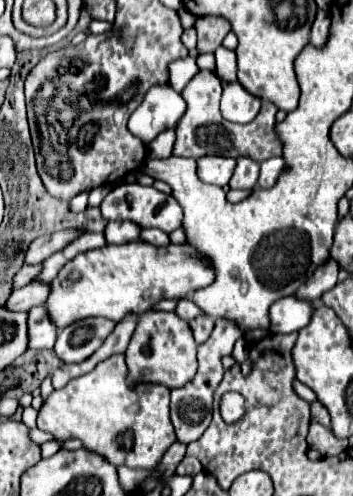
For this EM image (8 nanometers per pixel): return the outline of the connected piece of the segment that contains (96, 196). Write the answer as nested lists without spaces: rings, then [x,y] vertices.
[[[102,185],[93,188],[89,194],[88,207],[99,206],[111,189],[112,187],[109,185]]]

